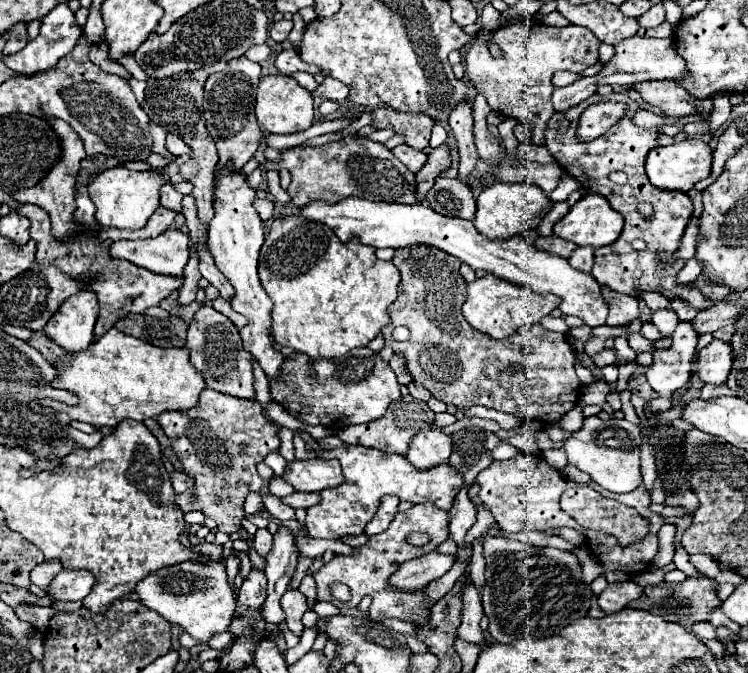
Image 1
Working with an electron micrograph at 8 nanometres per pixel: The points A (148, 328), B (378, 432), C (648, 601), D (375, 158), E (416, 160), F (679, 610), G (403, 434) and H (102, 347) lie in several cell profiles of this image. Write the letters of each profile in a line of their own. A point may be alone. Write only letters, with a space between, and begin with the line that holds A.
A
B G
C F
D
E
H

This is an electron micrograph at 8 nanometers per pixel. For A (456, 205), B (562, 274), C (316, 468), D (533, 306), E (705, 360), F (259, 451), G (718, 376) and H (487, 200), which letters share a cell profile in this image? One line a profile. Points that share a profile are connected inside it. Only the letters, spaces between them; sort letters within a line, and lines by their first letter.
A
B
C
D
E G
F
H

